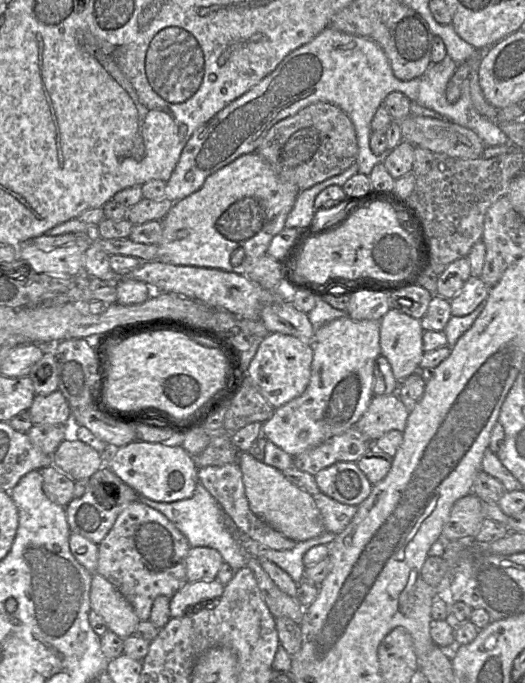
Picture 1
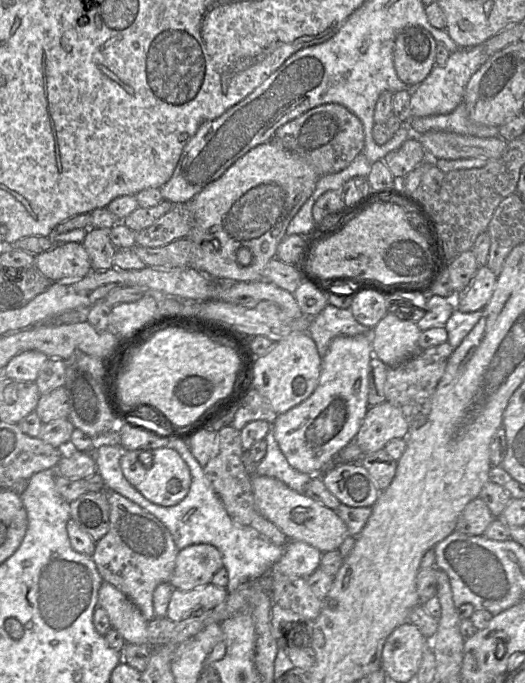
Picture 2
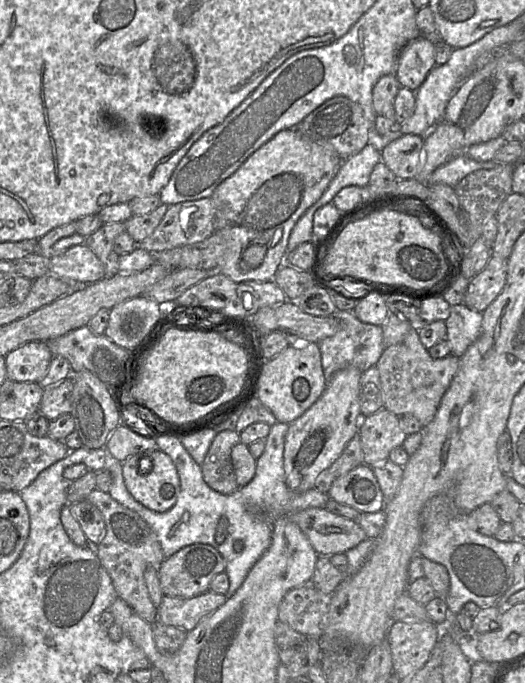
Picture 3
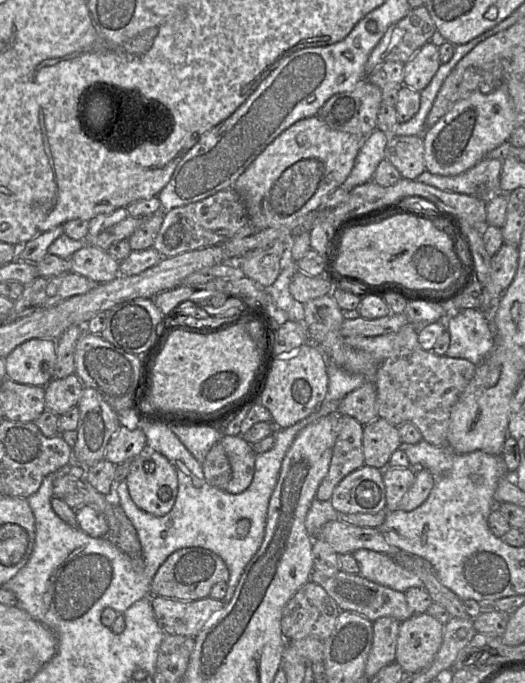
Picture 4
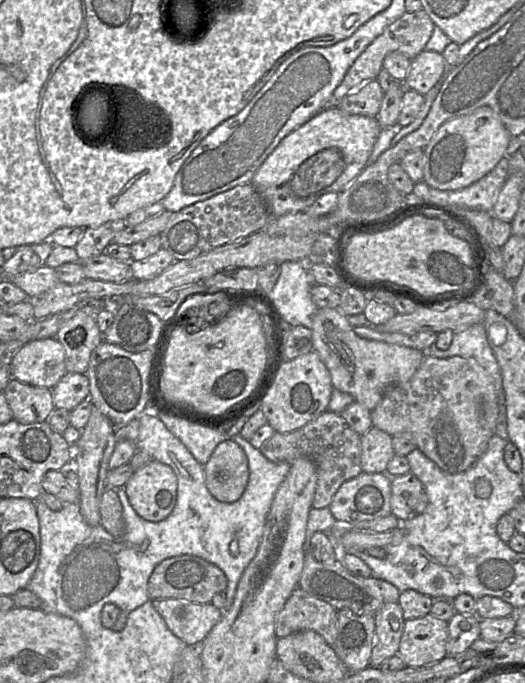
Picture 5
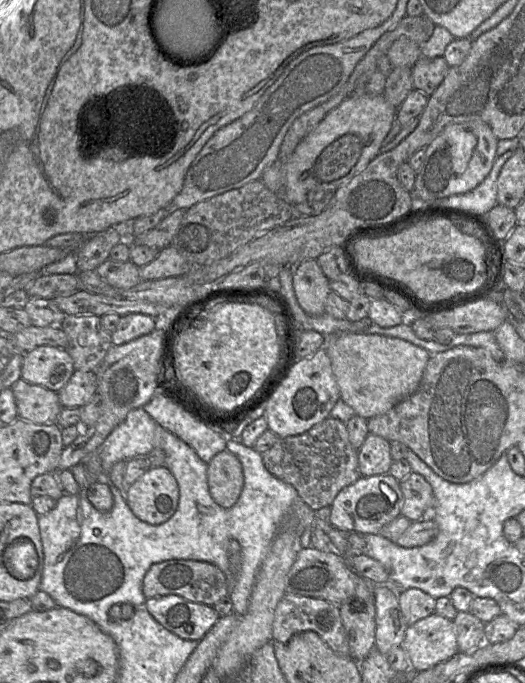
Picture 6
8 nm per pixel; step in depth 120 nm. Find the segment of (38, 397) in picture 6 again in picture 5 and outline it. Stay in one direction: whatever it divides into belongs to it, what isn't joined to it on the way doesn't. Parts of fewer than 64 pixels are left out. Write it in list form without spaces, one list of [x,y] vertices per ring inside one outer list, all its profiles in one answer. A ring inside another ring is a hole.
[[[11,378],[3,391],[13,413],[21,424],[44,422],[55,408],[51,389],[23,383]]]

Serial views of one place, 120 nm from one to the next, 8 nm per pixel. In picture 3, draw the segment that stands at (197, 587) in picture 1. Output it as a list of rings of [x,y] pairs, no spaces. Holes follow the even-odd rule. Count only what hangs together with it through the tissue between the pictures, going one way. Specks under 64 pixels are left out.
[[[211,590],[192,598],[178,598],[164,595],[157,607],[157,620],[168,626],[190,631],[222,606],[227,600],[226,595],[217,594]]]

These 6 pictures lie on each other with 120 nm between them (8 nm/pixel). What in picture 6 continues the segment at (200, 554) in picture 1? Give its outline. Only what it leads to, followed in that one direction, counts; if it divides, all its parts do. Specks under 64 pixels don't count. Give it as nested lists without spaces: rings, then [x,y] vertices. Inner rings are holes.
[[[181,559],[153,564],[144,576],[142,589],[147,599],[178,595],[191,602],[209,606],[214,606],[230,593],[229,581],[219,567],[205,561]]]

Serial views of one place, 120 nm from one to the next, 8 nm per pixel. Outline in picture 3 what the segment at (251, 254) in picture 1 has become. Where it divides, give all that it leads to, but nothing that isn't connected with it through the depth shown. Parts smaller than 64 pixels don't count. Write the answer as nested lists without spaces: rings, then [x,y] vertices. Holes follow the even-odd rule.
[[[295,128],[282,130],[274,135],[270,140],[264,143],[259,149],[257,149],[253,154],[251,154],[244,163],[233,173],[230,177],[225,179],[220,183],[214,192],[211,195],[211,200],[214,208],[214,233],[219,234],[226,243],[226,249],[222,258],[222,263],[217,271],[227,276],[234,282],[243,282],[243,281],[257,281],[257,282],[267,282],[273,281],[274,276],[277,270],[285,263],[287,255],[287,244],[290,237],[290,233],[299,220],[299,218],[306,212],[306,210],[311,207],[316,201],[320,199],[322,194],[327,189],[331,180],[337,174],[343,159],[339,157],[333,150],[327,150],[324,147],[314,143],[307,137],[304,137],[299,131]],[[250,245],[265,245],[266,254],[261,265],[253,270],[242,272],[240,270],[240,259],[243,251]]]

